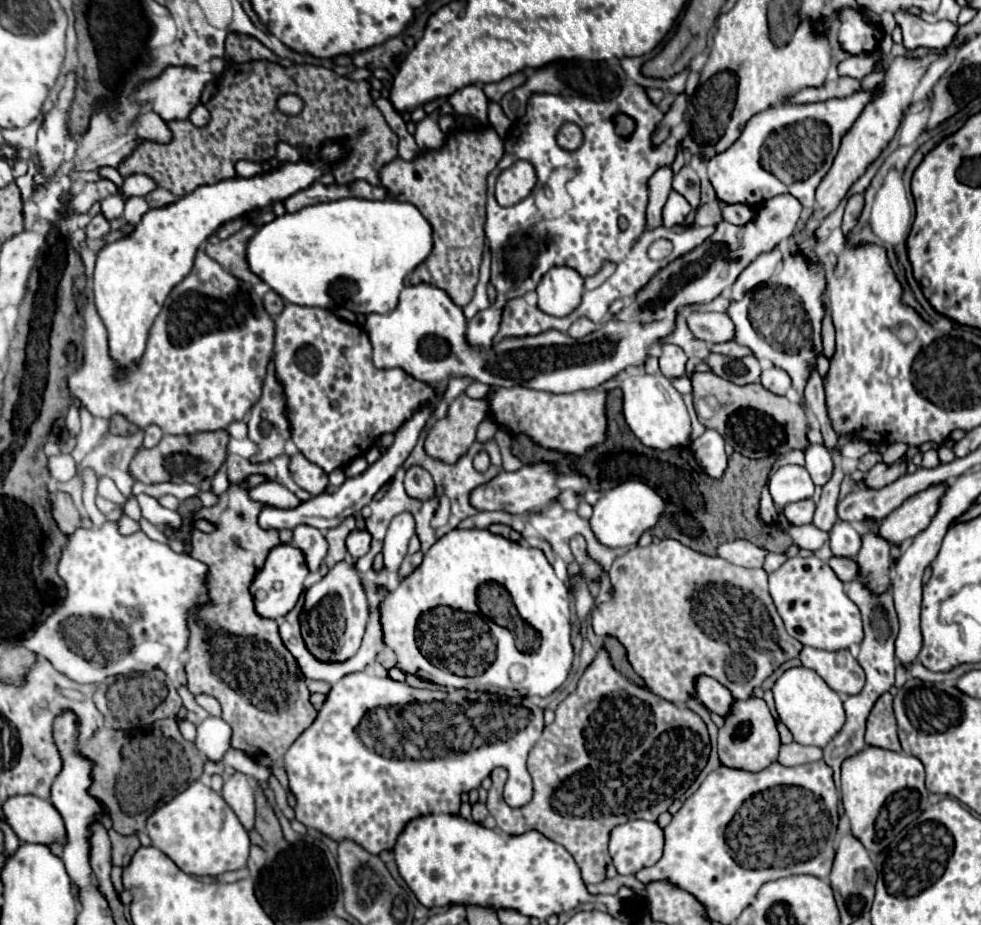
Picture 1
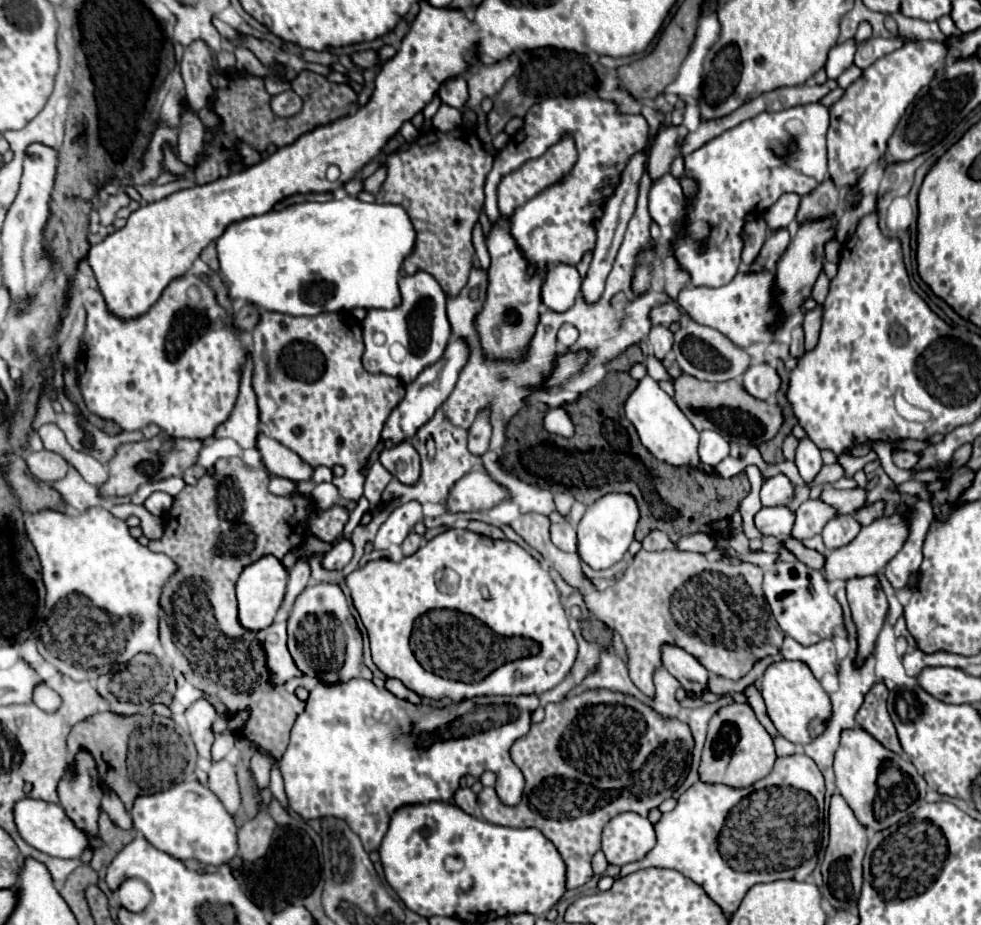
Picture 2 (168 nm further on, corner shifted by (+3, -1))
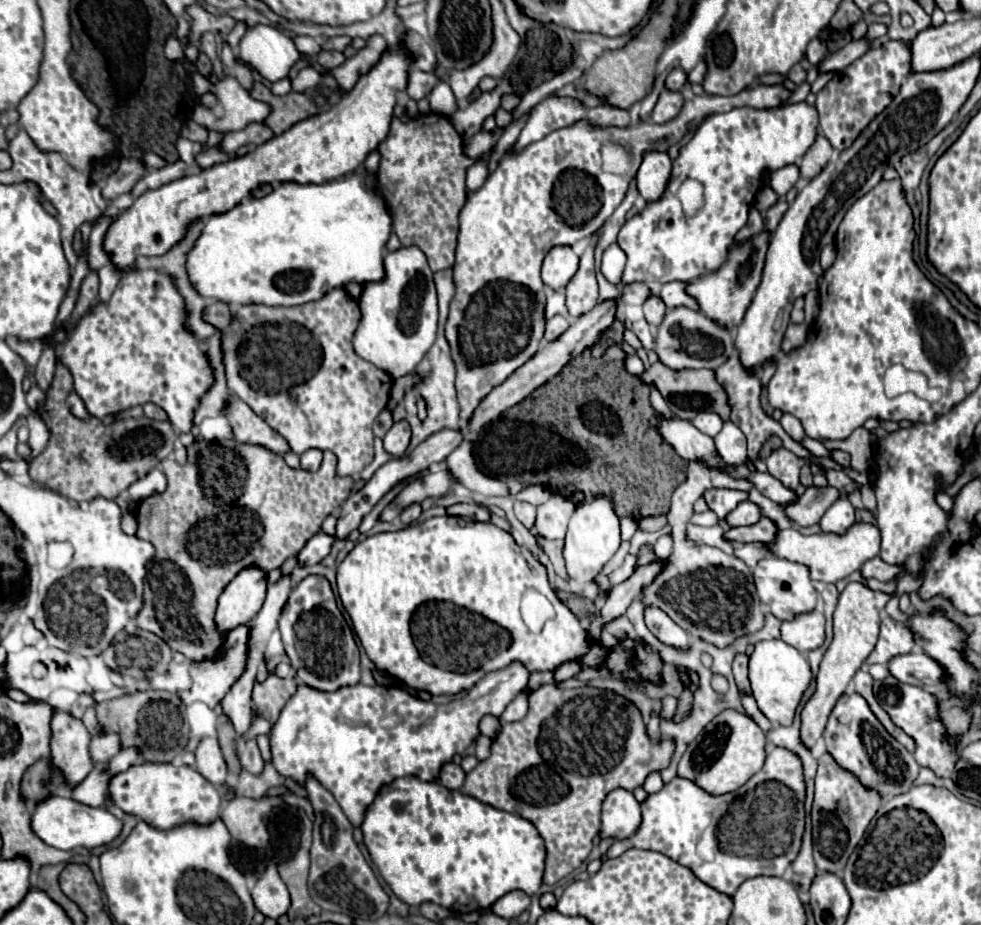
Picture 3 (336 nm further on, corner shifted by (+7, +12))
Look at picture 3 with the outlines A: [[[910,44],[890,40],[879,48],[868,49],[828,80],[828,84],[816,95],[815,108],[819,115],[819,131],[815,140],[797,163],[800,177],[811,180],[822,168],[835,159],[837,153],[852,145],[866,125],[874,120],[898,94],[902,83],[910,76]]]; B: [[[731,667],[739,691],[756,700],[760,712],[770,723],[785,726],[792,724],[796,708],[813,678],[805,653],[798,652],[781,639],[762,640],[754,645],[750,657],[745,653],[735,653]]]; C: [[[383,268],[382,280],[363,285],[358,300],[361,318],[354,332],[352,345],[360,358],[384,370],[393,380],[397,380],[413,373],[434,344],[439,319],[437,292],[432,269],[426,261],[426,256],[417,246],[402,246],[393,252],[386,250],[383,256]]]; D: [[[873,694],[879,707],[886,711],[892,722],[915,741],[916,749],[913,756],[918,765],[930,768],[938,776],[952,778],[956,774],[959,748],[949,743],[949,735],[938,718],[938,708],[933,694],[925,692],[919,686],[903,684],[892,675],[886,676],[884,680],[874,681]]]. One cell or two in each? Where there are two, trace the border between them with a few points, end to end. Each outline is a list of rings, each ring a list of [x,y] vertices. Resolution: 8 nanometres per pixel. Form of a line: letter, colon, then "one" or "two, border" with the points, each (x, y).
A: two, border (820, 130), (828, 141), (838, 151)
B: two, border (749, 657), (747, 680), (751, 694)
C: one
D: one

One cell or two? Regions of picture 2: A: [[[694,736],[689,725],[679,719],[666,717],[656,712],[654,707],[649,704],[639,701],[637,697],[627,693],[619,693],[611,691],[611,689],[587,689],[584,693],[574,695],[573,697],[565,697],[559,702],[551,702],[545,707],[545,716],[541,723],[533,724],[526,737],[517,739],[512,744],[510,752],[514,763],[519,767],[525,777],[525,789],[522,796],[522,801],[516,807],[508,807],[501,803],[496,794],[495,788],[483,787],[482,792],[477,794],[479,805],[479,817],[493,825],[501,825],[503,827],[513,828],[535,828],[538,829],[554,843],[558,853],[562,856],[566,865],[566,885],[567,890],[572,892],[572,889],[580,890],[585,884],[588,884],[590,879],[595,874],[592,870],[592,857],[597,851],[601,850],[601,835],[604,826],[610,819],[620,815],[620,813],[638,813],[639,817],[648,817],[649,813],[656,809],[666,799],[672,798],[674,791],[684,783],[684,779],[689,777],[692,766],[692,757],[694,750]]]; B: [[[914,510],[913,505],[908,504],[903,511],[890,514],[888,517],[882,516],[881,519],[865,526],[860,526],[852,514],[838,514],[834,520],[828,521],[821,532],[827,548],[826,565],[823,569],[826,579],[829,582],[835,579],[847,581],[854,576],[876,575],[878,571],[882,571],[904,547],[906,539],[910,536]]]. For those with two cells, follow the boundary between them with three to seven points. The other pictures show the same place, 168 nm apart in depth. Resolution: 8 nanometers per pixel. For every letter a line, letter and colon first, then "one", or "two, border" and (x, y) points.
A: one
B: two, border (861, 526), (860, 530), (849, 542), (839, 548), (827, 551)

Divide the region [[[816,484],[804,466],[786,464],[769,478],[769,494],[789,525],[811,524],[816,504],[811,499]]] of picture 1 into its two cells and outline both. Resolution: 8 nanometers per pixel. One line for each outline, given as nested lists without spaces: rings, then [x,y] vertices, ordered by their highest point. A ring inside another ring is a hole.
[[[786,464],[769,478],[769,494],[775,506],[780,508],[786,504],[811,499],[815,488],[816,484],[813,484],[804,466]]]
[[[812,499],[801,500],[781,507],[780,515],[787,518],[789,525],[803,526],[811,524],[814,518],[816,504]]]

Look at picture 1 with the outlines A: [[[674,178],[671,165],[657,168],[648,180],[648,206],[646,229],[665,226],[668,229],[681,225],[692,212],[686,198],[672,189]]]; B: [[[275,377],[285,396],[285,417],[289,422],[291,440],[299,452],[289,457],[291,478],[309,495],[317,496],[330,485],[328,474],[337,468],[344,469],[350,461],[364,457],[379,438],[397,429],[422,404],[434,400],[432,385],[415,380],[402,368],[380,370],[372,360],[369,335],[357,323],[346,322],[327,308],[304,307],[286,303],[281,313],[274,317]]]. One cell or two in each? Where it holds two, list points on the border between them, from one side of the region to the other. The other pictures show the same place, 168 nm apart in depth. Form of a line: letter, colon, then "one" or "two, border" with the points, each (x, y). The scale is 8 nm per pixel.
A: two, border (671, 188), (662, 206), (662, 224)
B: two, border (299, 453), (313, 463), (327, 474)

